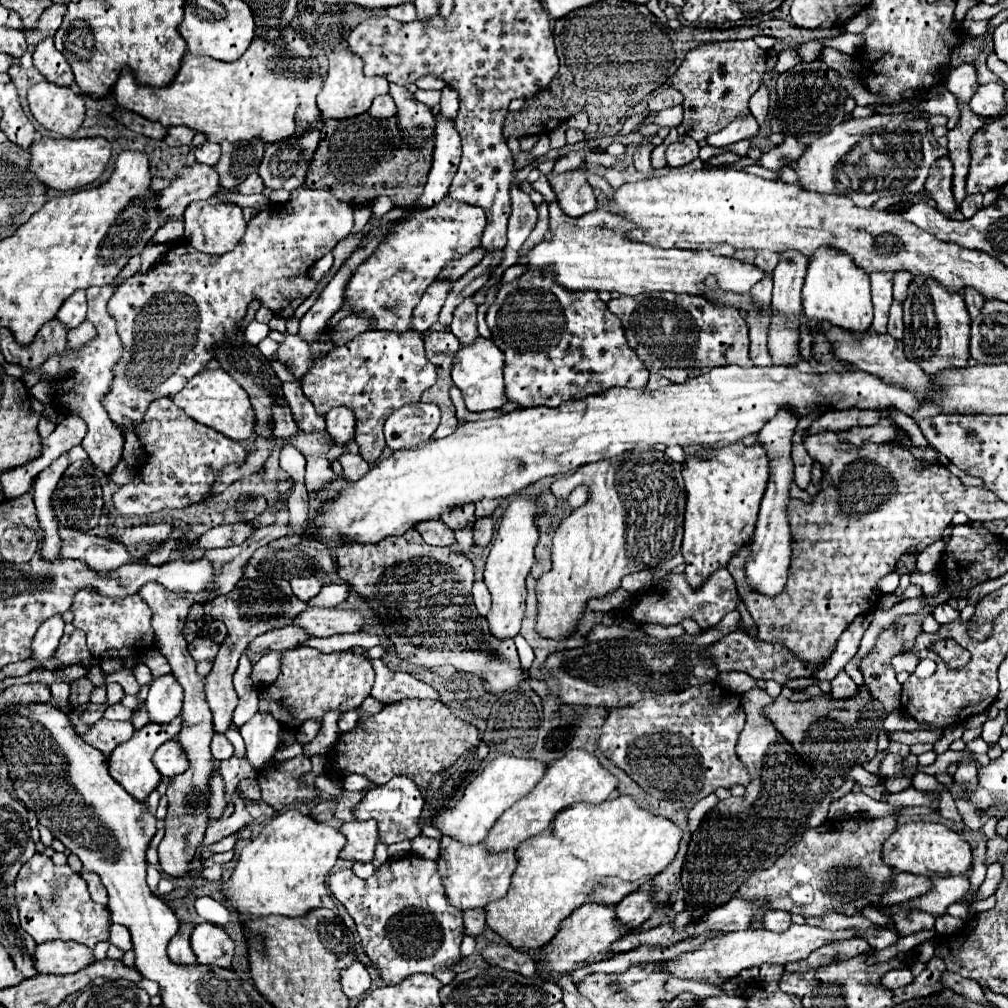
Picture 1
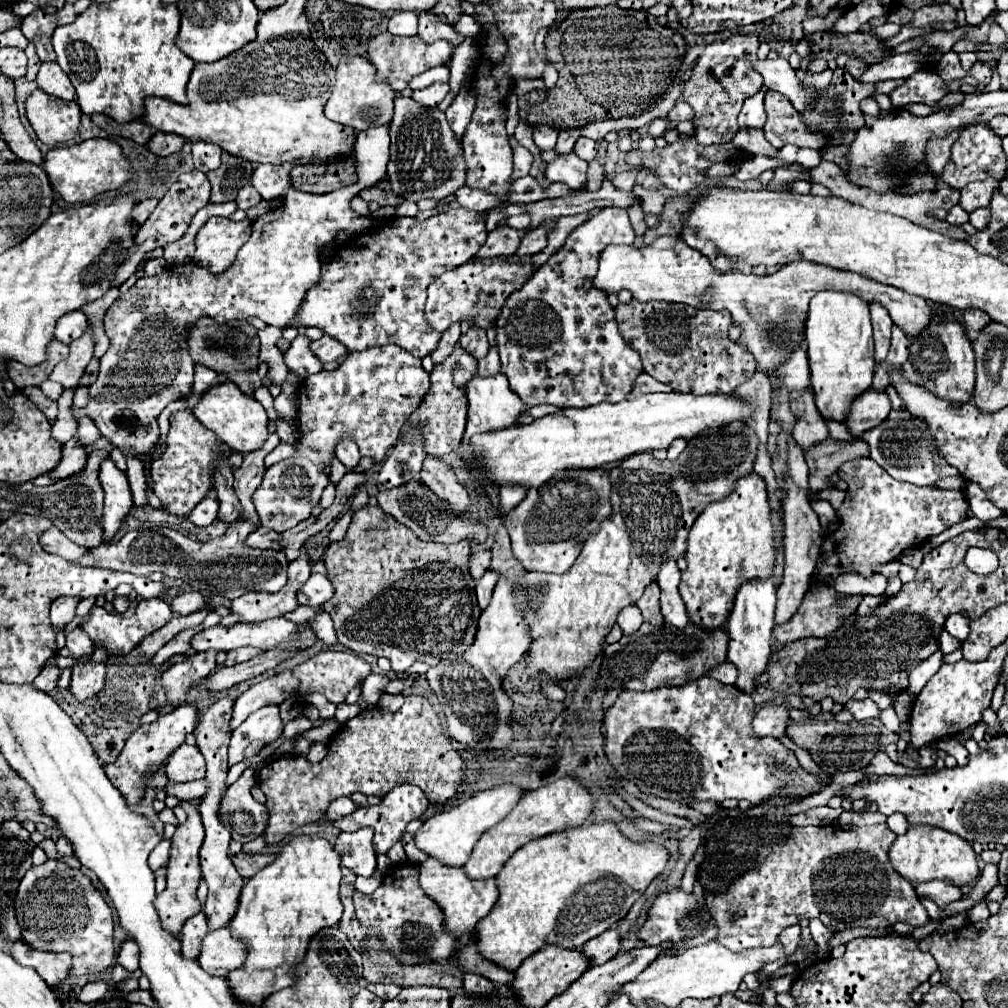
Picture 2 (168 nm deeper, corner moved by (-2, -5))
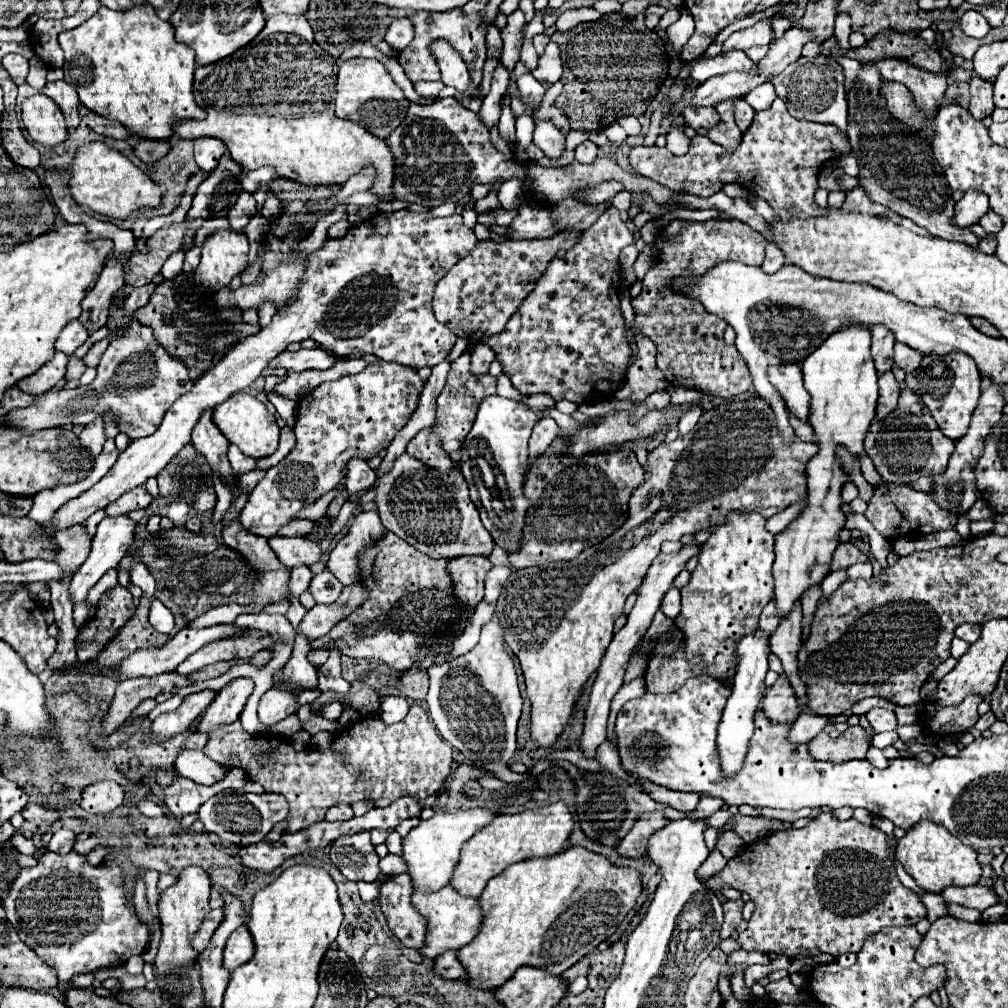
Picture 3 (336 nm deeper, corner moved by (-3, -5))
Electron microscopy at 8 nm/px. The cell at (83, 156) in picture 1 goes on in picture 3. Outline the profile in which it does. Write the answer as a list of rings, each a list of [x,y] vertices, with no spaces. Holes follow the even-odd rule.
[[[92,141],[82,147],[78,147],[70,169],[70,193],[78,205],[88,207],[90,211],[114,217],[114,219],[126,219],[132,211],[138,207],[156,207],[160,205],[162,191],[160,187],[142,173],[124,153],[118,149],[108,147],[102,141]]]

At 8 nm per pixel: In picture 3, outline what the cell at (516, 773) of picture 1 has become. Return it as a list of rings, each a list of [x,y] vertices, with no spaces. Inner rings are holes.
[[[474,807],[466,811],[456,811],[456,813],[434,813],[430,819],[422,819],[420,825],[416,825],[408,837],[404,837],[402,845],[402,857],[408,863],[408,873],[412,877],[412,883],[418,891],[436,891],[444,885],[450,883],[450,877],[456,869],[456,861],[460,861],[460,849],[462,845],[482,827],[492,823],[492,819],[498,817],[496,811],[484,809],[484,807]]]

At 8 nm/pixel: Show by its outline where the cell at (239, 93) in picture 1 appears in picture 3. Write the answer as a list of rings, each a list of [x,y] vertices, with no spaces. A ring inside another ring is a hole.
[[[272,15],[272,19],[266,19],[266,27],[246,47],[238,49],[234,55],[222,61],[196,67],[194,99],[208,113],[208,117],[202,121],[176,121],[172,125],[174,135],[182,139],[218,137],[226,143],[232,159],[242,167],[258,169],[262,165],[272,165],[280,177],[300,181],[304,185],[342,185],[350,175],[358,173],[360,167],[372,163],[376,167],[376,181],[372,193],[386,197],[388,193],[392,193],[392,153],[382,139],[376,139],[358,123],[334,117],[336,75],[336,59],[314,41],[314,33],[306,15]]]

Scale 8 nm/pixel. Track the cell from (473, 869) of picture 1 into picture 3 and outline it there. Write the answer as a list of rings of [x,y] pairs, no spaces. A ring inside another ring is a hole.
[[[450,885],[442,887],[440,891],[428,891],[428,893],[414,891],[412,903],[428,919],[428,941],[420,949],[420,953],[430,959],[436,959],[438,955],[442,955],[448,949],[460,949],[466,943],[470,943],[478,935],[482,921],[484,921],[484,913],[478,905],[478,899],[476,897],[462,897]]]

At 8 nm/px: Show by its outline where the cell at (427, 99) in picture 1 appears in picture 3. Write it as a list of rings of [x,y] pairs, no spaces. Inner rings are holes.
[[[416,81],[414,83],[414,89],[420,97],[438,97],[438,93],[444,89],[444,83],[442,81],[436,81],[436,83],[426,83],[426,81]]]

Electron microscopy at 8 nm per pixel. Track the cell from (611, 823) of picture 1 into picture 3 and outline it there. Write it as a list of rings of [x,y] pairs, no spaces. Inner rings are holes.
[[[570,847],[552,857],[532,857],[512,863],[500,875],[490,879],[478,897],[484,911],[484,923],[480,933],[458,951],[458,959],[468,971],[468,981],[482,989],[500,987],[522,965],[544,967],[548,973],[560,975],[584,955],[592,953],[618,929],[640,893],[642,873],[638,869],[618,867],[604,855],[586,847]]]

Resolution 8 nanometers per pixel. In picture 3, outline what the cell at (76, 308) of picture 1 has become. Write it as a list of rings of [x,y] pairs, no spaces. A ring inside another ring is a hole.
[[[74,319],[62,329],[60,337],[56,339],[56,349],[66,355],[72,355],[86,339],[88,339],[88,329],[78,319]]]

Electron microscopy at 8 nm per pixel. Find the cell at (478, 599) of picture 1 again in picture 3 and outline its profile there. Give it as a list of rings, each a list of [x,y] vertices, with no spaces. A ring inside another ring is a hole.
[[[492,567],[488,571],[488,575],[486,575],[486,593],[484,593],[486,603],[496,603],[508,575],[510,575],[508,567]]]

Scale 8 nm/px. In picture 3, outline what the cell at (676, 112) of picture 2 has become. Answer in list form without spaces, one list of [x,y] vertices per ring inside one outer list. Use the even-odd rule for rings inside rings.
[[[688,105],[680,111],[680,115],[686,121],[686,125],[690,125],[694,129],[700,129],[700,127],[710,129],[720,121],[714,107],[692,107],[692,105]]]

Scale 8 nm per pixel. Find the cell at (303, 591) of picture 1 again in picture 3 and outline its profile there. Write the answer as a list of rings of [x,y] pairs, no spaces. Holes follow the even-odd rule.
[[[326,569],[318,575],[314,575],[312,583],[310,583],[310,593],[316,599],[316,603],[332,603],[340,597],[340,591],[344,589],[344,585]]]

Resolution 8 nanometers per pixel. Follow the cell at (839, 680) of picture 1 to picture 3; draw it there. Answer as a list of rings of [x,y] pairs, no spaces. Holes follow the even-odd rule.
[[[872,709],[866,713],[866,719],[870,721],[872,729],[876,729],[876,733],[882,731],[892,731],[898,727],[896,723],[896,713],[888,711],[888,709]]]

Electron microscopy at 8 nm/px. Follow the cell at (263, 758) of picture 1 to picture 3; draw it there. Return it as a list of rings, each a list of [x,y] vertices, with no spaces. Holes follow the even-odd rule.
[[[270,689],[262,695],[258,705],[258,719],[270,727],[276,725],[280,719],[286,719],[288,715],[296,713],[296,693],[286,689]]]

